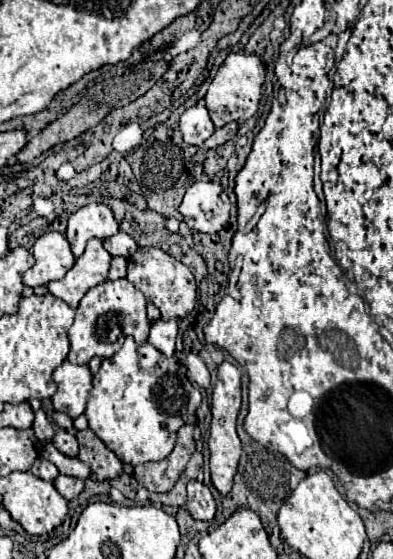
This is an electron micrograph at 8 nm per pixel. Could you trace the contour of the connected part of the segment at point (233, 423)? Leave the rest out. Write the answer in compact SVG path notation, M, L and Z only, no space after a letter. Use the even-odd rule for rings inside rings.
M221 363L217 367L217 383L211 397L211 431L209 431L209 451L211 451L211 481L221 495L227 495L237 473L239 457L243 453L241 439L237 435L237 415L241 409L241 371L231 363Z

